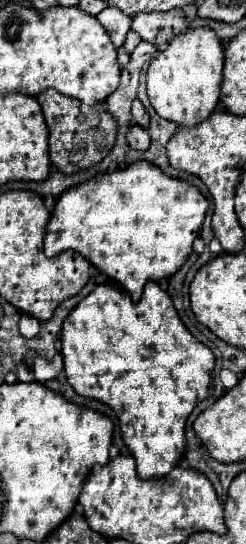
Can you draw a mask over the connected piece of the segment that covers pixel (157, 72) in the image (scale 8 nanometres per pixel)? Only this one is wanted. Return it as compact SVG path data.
M200 26L194 30L184 30L168 42L166 50L156 50L156 56L148 66L146 78L150 104L166 120L172 120L182 126L200 124L204 118L210 116L210 112L218 104L222 66L222 42L218 40L212 28Z

